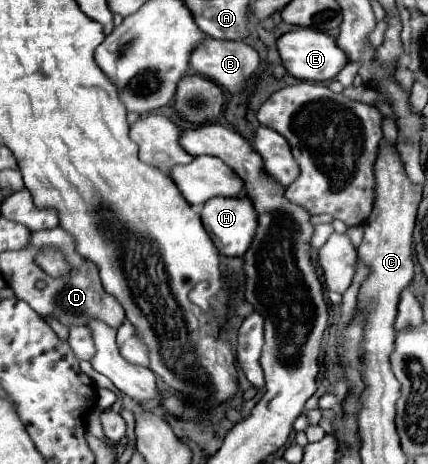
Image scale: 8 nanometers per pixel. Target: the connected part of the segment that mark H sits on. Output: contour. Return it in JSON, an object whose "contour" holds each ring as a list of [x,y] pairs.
{"contour":[[[213,197],[201,209],[201,223],[221,255],[243,257],[257,227],[247,197]]]}

